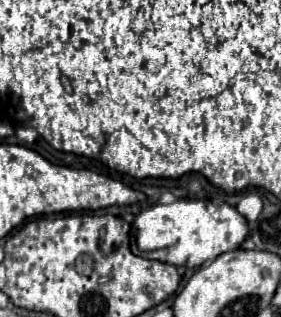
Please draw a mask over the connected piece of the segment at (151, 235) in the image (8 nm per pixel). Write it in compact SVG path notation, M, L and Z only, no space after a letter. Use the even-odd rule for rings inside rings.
M177 199L170 205L152 205L134 217L132 227L134 255L188 269L198 269L206 261L234 251L248 237L246 219L232 205L212 205L200 199Z

